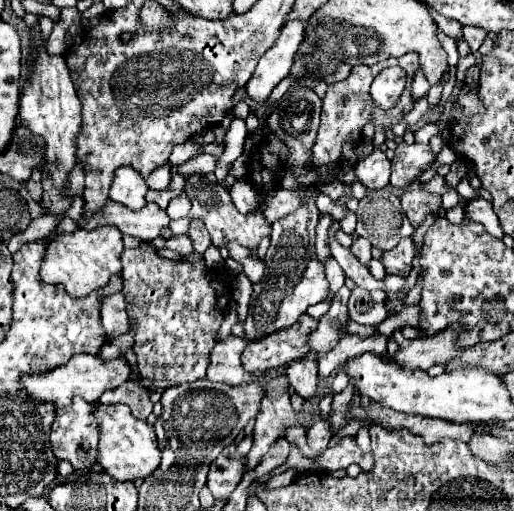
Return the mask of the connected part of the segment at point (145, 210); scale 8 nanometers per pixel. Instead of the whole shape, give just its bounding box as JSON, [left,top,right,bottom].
[78,201,170,241]

